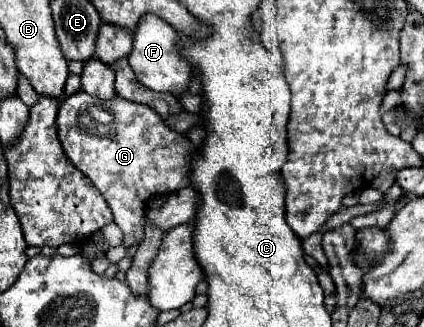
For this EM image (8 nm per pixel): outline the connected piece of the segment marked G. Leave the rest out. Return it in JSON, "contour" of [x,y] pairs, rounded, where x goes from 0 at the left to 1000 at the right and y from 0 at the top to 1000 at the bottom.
{"contour":[[[193,272],[146,309],[132,376],[160,486],[264,633],[269,682],[292,713],[288,749],[325,749],[340,731],[335,664],[344,621],[358,602],[415,590],[443,566],[443,474],[462,456],[453,431],[392,388],[358,327],[288,297],[231,303]]]}

